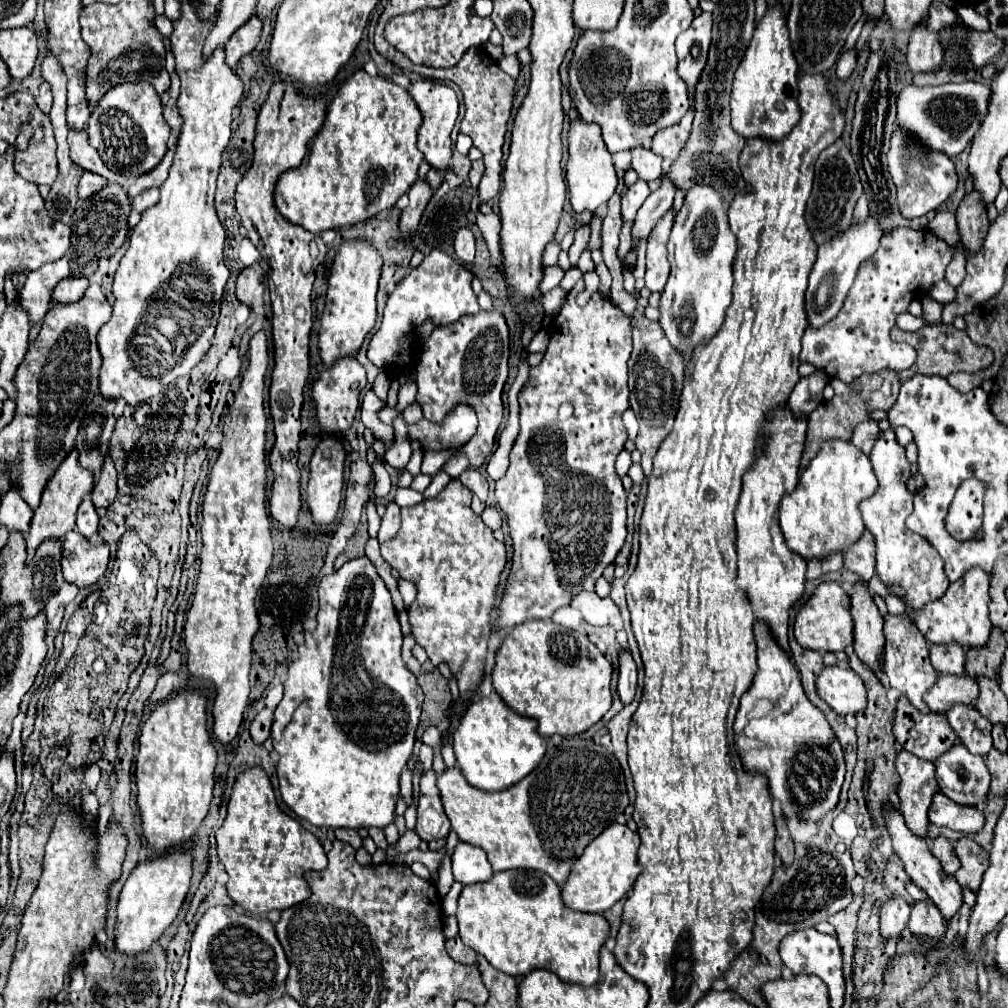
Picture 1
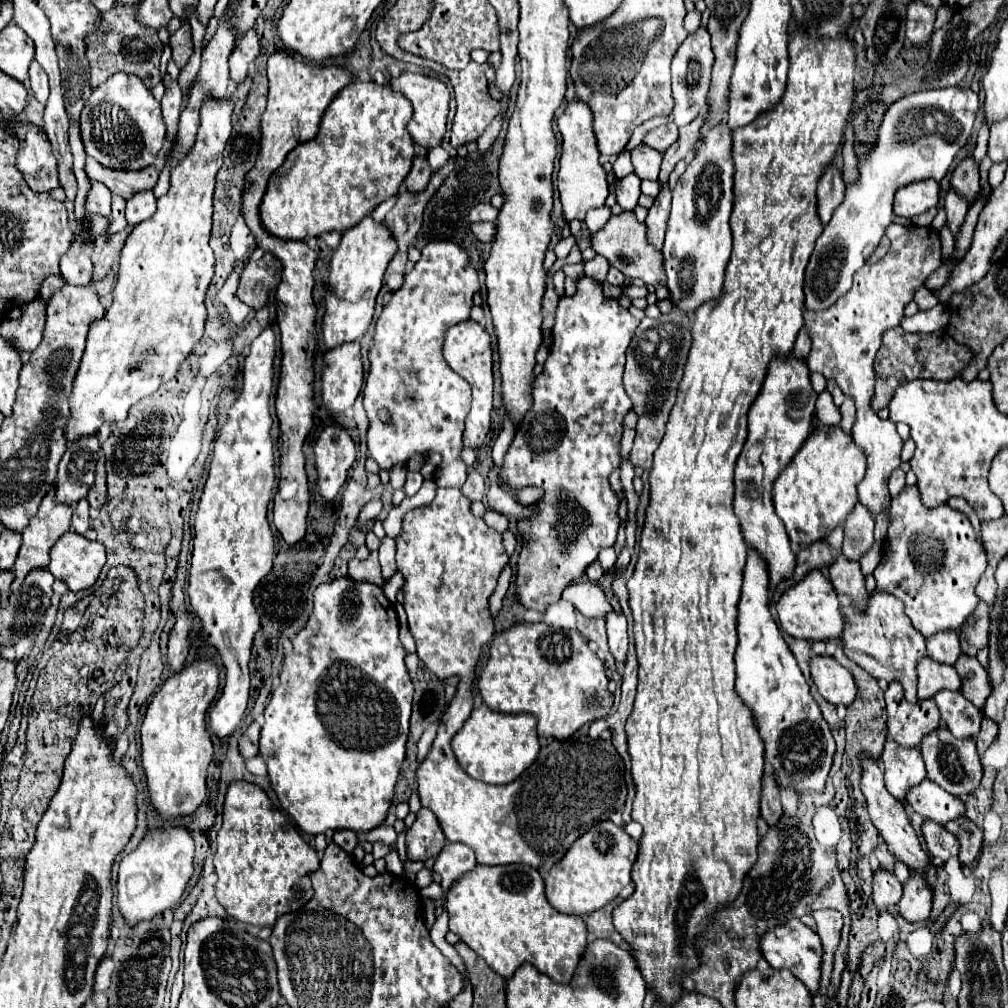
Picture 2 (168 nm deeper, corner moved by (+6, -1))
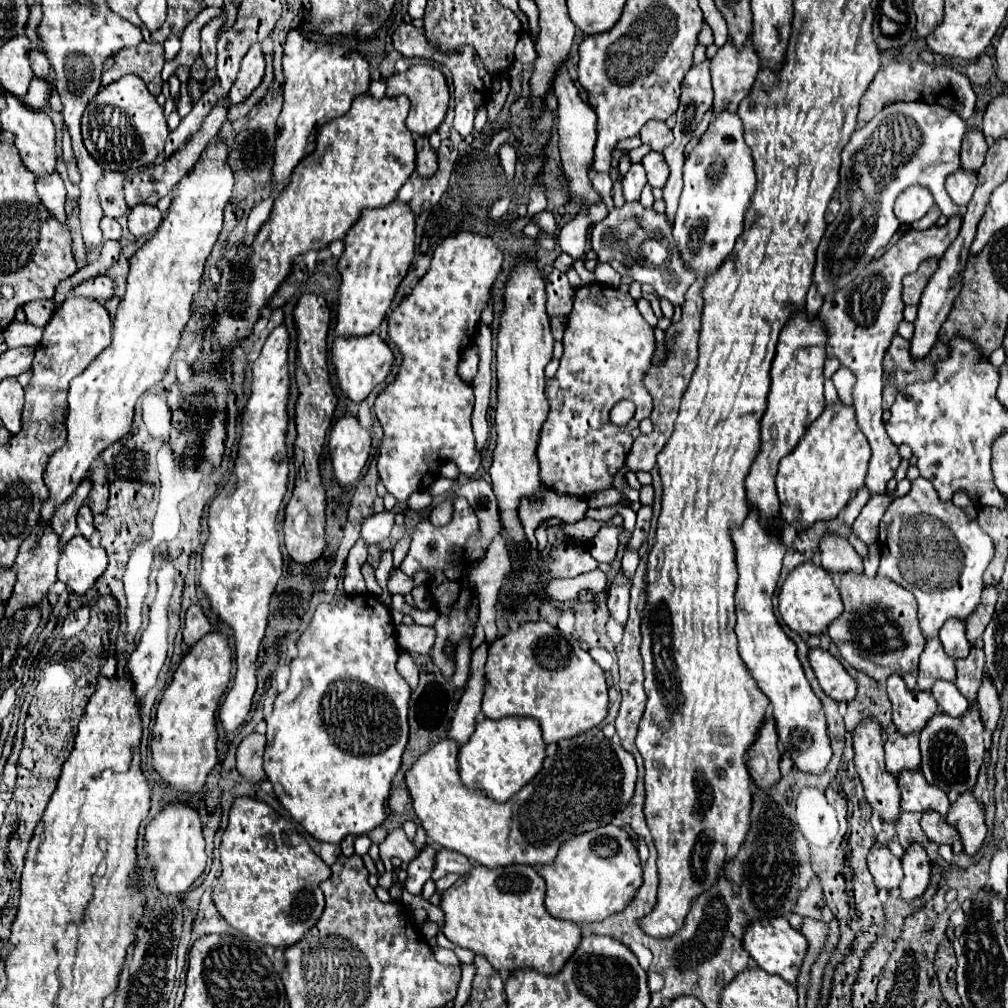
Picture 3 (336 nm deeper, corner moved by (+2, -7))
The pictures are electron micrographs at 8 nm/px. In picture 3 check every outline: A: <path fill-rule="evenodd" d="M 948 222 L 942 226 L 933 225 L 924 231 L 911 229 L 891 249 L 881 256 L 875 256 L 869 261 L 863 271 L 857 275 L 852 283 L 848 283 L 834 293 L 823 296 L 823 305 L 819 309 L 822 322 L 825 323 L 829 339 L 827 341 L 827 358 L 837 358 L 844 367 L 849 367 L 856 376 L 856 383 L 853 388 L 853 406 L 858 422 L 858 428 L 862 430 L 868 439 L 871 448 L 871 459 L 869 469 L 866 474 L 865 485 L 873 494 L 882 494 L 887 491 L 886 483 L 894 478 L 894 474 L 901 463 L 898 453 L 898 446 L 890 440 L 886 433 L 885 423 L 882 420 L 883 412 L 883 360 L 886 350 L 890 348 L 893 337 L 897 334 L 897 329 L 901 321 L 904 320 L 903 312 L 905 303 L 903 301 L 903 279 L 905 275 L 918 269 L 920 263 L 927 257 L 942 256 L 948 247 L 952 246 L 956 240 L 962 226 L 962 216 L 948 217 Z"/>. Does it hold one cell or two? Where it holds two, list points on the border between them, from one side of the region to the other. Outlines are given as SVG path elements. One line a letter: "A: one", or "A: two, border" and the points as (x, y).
A: one

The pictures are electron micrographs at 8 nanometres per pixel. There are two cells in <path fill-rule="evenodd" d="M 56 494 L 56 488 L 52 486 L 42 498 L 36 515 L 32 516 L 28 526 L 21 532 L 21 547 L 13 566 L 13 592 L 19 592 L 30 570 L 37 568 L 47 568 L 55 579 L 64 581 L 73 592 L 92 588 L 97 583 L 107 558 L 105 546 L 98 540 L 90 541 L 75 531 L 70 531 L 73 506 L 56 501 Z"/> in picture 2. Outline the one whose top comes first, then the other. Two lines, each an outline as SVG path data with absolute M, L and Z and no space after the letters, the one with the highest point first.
M52 486L48 490L48 493L46 493L46 496L42 498L36 515L32 516L28 526L21 532L21 547L13 566L13 572L15 573L15 577L11 584L11 590L13 592L19 592L22 582L24 582L30 570L48 568L52 547L56 541L59 541L60 537L70 531L73 506L56 501L56 494L56 488Z
M68 531L52 547L47 570L52 573L55 579L64 581L71 591L79 592L96 585L106 558L105 546L99 543L98 540L90 541L90 539L75 533L75 531Z

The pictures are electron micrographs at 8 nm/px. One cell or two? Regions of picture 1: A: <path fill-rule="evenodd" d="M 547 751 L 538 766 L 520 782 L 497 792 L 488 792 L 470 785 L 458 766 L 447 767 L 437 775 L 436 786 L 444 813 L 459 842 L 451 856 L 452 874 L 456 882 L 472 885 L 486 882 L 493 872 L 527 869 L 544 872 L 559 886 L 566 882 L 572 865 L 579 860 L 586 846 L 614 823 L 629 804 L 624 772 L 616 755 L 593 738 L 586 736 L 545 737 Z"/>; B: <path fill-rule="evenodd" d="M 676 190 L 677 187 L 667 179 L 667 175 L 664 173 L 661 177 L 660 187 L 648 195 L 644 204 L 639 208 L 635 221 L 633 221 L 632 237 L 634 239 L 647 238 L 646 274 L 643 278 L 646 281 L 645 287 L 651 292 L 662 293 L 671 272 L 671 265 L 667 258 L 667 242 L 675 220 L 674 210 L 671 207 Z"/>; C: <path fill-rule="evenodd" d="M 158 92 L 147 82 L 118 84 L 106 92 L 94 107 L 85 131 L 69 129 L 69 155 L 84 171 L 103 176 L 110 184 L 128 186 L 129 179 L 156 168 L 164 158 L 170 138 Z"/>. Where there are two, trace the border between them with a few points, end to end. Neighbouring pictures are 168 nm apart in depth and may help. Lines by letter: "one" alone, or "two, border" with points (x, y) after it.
A: two, border (460, 841), (467, 841), (477, 845), (485, 853), (493, 871)
B: two, border (671, 209), (653, 226), (647, 238)
C: two, border (86, 131), (86, 140), (97, 151), (101, 160), (113, 171), (122, 173), (129, 178)

